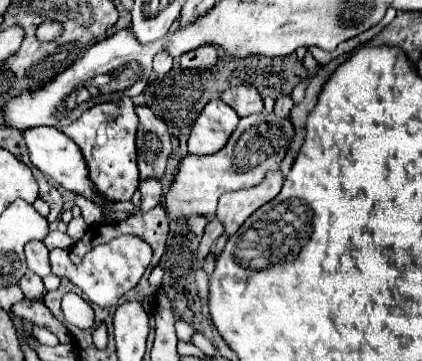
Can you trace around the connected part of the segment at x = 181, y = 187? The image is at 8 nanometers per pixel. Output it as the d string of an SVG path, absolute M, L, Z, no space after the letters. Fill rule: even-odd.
M262 110L260 114L250 114L240 118L238 128L232 132L226 146L210 156L184 156L180 170L176 174L176 180L170 186L170 192L166 196L166 208L170 218L190 216L190 214L204 214L214 216L218 198L224 192L242 190L258 186L268 172L276 172L282 158L286 156L290 148L290 140L294 138L294 124L290 116L284 118L284 122L274 114ZM238 138L240 138L240 152L238 152Z

